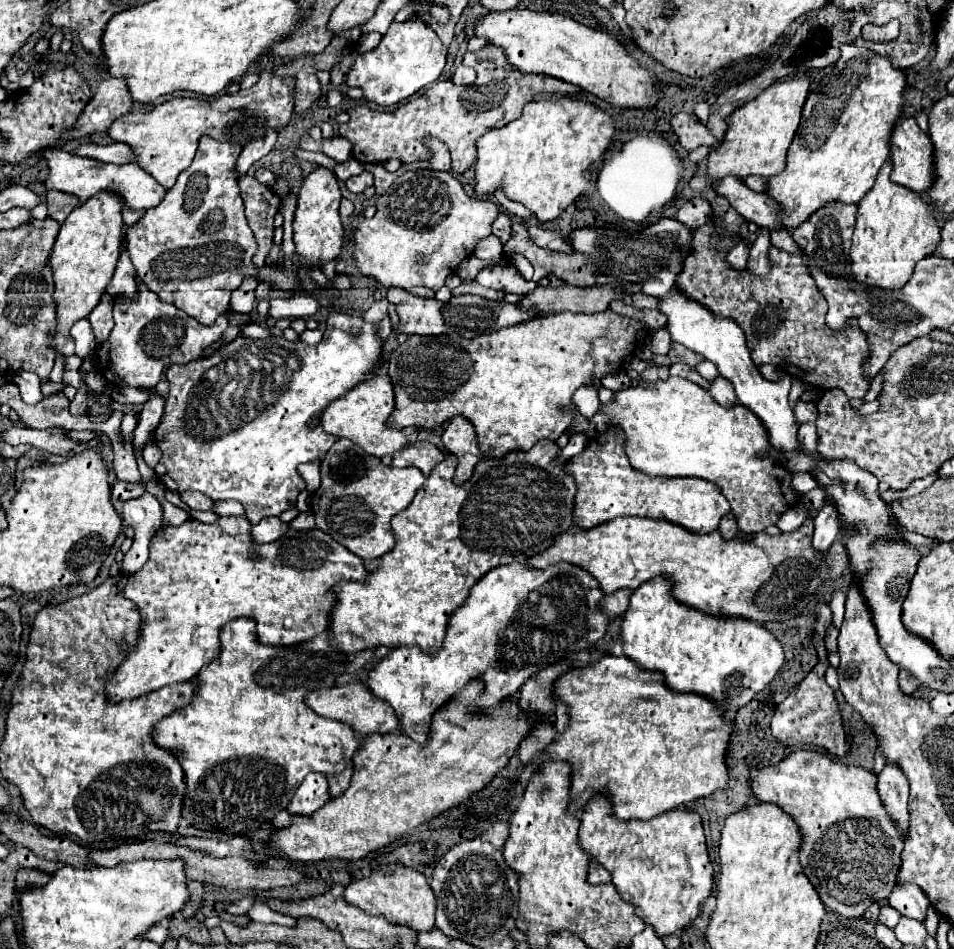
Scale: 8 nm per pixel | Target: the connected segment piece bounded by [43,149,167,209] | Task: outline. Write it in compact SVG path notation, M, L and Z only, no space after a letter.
M49 149L47 153L43 153L43 157L47 159L49 169L51 169L51 173L45 181L45 187L57 189L63 193L71 193L79 199L79 203L85 203L89 197L93 197L101 189L111 189L125 199L125 207L149 209L149 207L159 205L159 201L167 193L167 189L163 185L159 185L155 181L155 177L151 177L147 171L139 169L137 163L111 165L111 163L103 163L103 161L89 159L89 157L79 157L79 155L73 155L69 151L63 151L63 149Z

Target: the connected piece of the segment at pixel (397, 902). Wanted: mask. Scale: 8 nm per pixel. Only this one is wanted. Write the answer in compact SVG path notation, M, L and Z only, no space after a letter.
M401 863L373 869L369 877L353 881L345 887L345 901L363 909L367 915L383 915L393 925L405 925L413 931L431 931L435 927L435 895L423 873Z

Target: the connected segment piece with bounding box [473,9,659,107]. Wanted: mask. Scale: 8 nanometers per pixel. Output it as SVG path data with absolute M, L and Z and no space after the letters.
M531 9L491 11L473 23L473 35L487 37L491 45L503 49L507 61L523 73L545 73L563 79L611 105L653 107L659 99L653 91L653 77L639 67L613 35L577 23L567 15Z

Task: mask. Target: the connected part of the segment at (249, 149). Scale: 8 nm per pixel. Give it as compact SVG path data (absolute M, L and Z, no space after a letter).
M267 131L265 137L257 139L257 141L251 141L243 147L237 163L235 163L235 171L239 175L245 175L249 171L249 167L257 161L257 159L263 159L275 145L275 139L277 139L277 133L275 131Z

